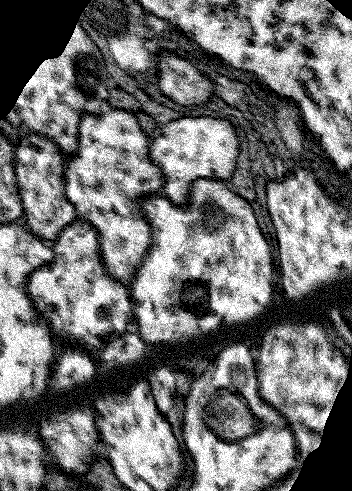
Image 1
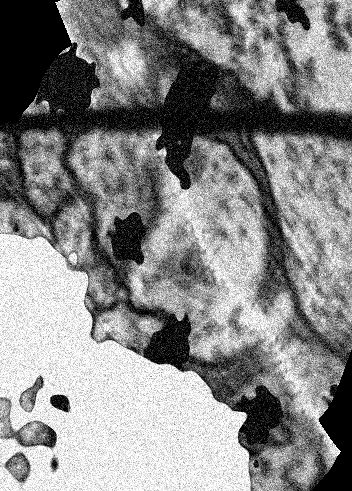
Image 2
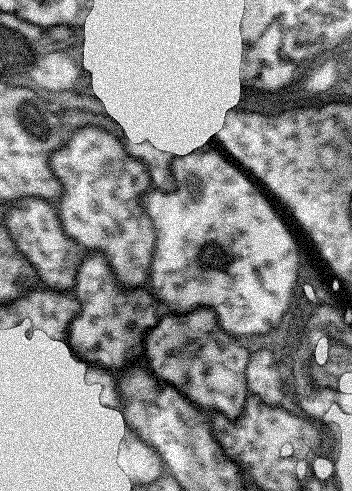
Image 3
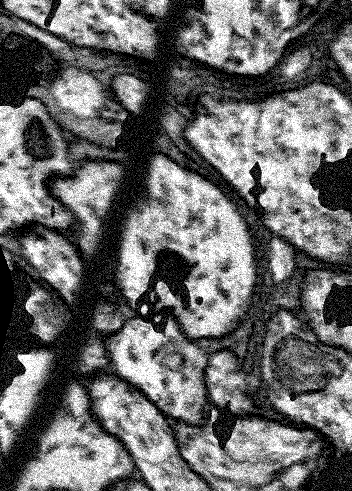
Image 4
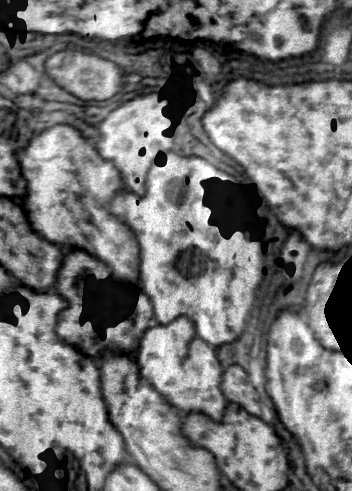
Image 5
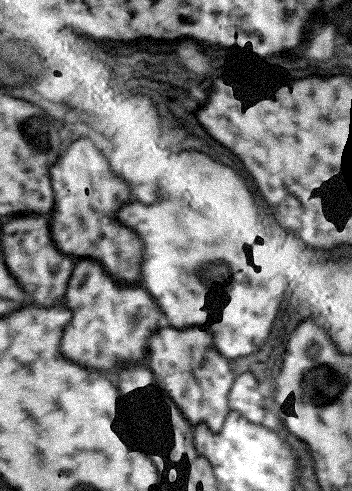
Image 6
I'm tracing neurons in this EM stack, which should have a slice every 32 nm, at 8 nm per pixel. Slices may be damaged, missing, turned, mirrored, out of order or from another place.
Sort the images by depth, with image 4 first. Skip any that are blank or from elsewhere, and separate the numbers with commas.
4, 2, 3, 1, 6, 5

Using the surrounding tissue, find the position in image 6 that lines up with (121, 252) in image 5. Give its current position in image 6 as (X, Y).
(119, 250)

